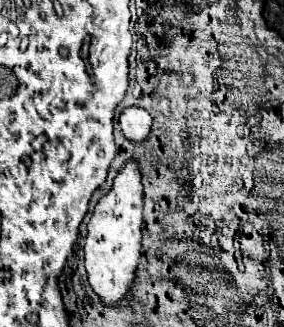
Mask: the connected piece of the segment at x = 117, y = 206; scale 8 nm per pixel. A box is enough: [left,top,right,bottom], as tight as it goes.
[84,162,142,306]

